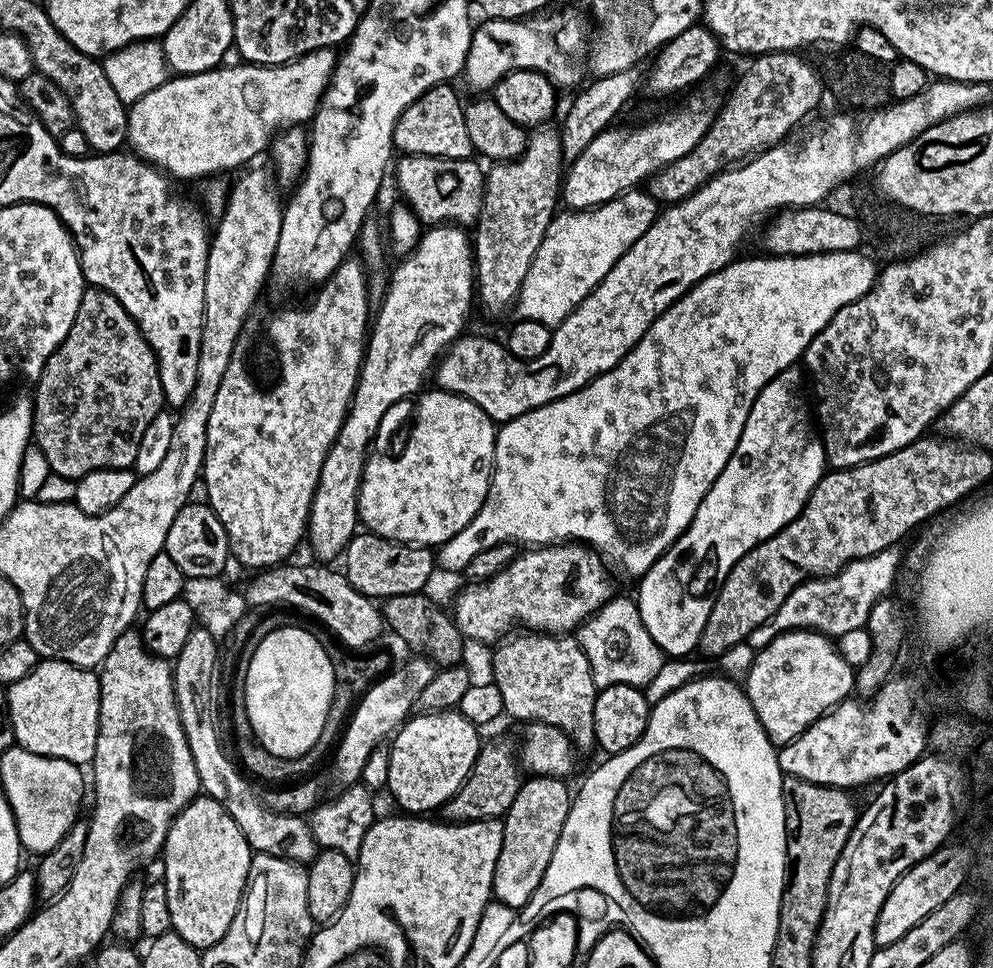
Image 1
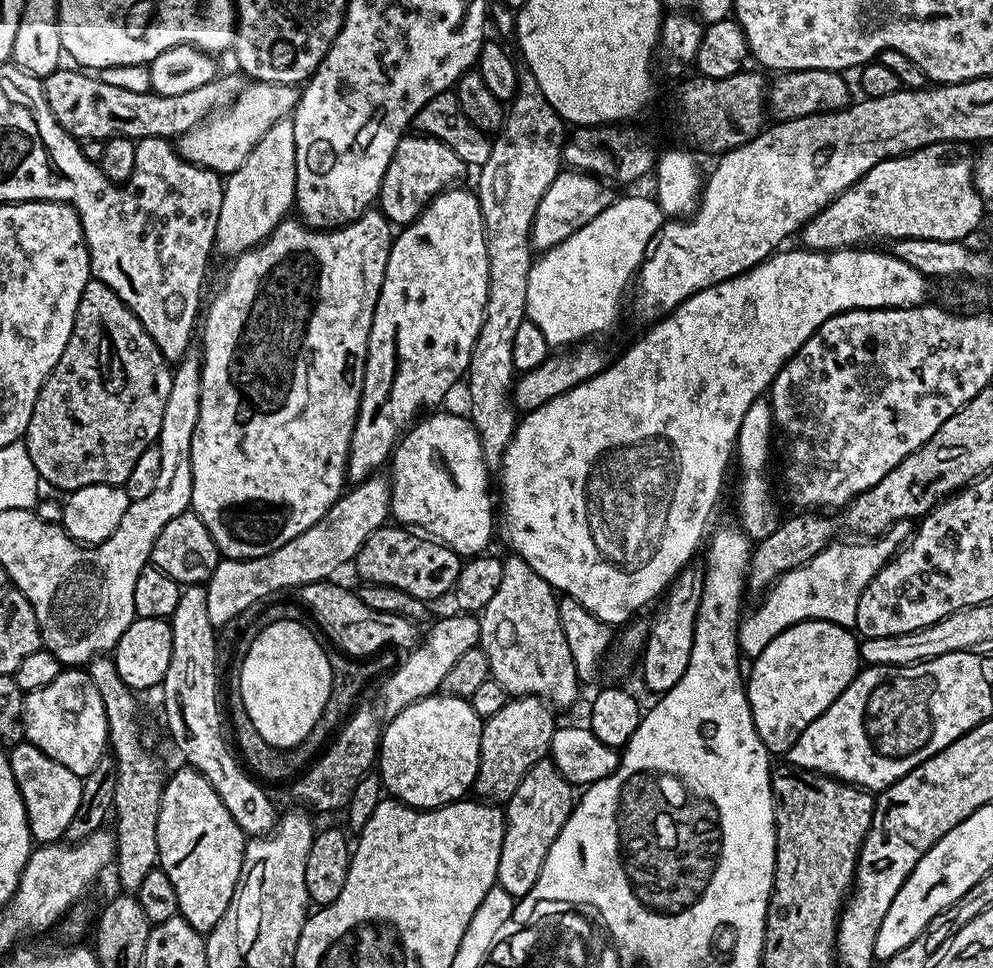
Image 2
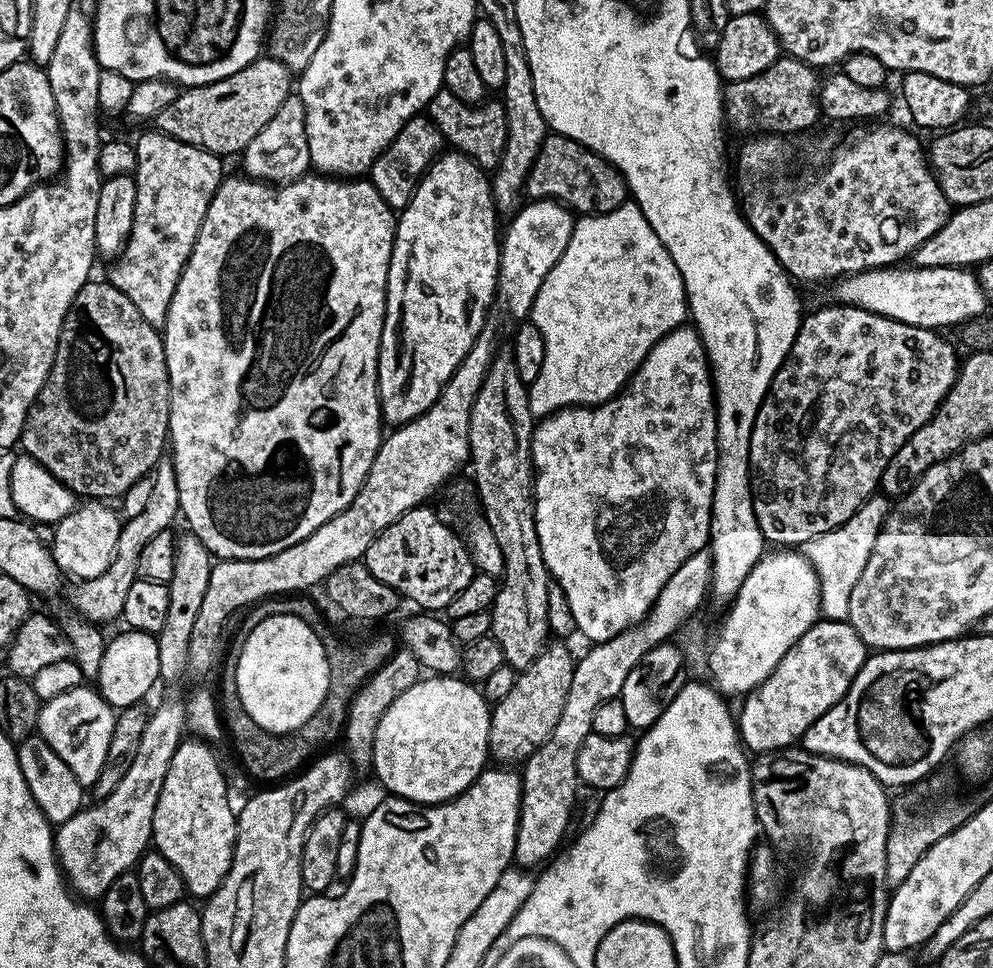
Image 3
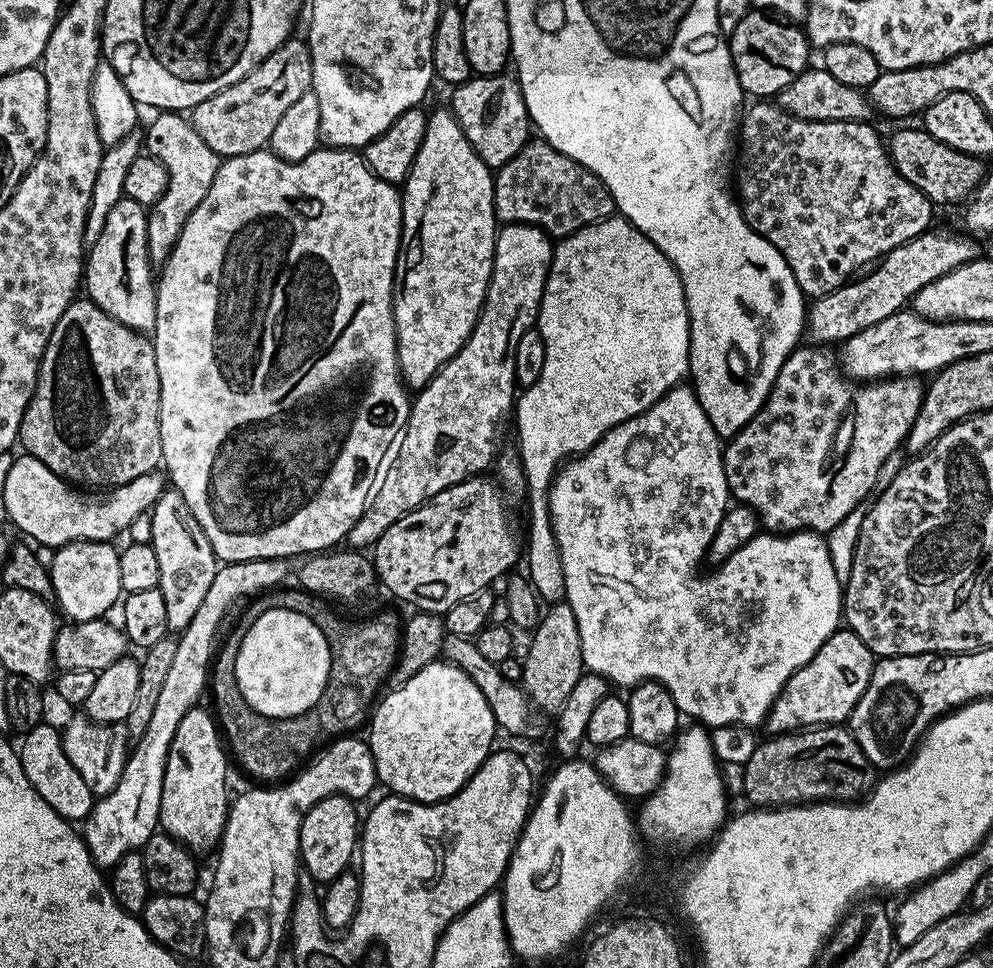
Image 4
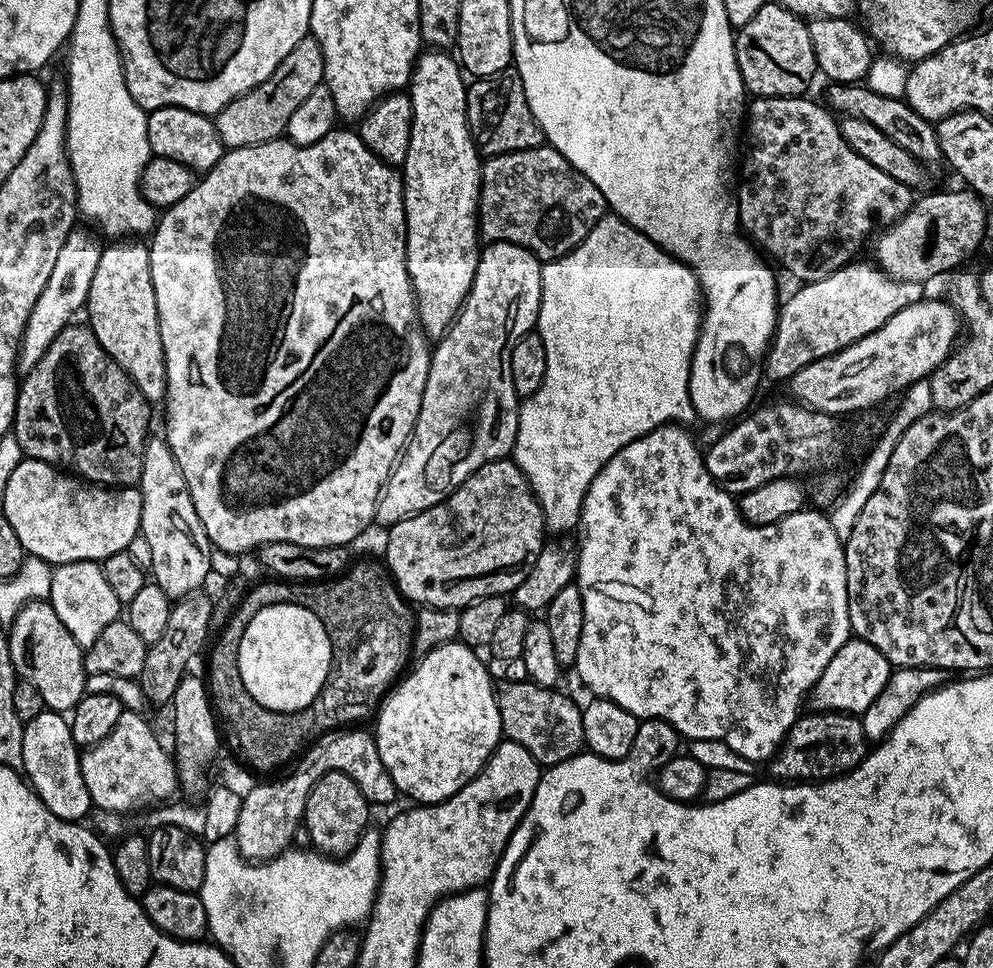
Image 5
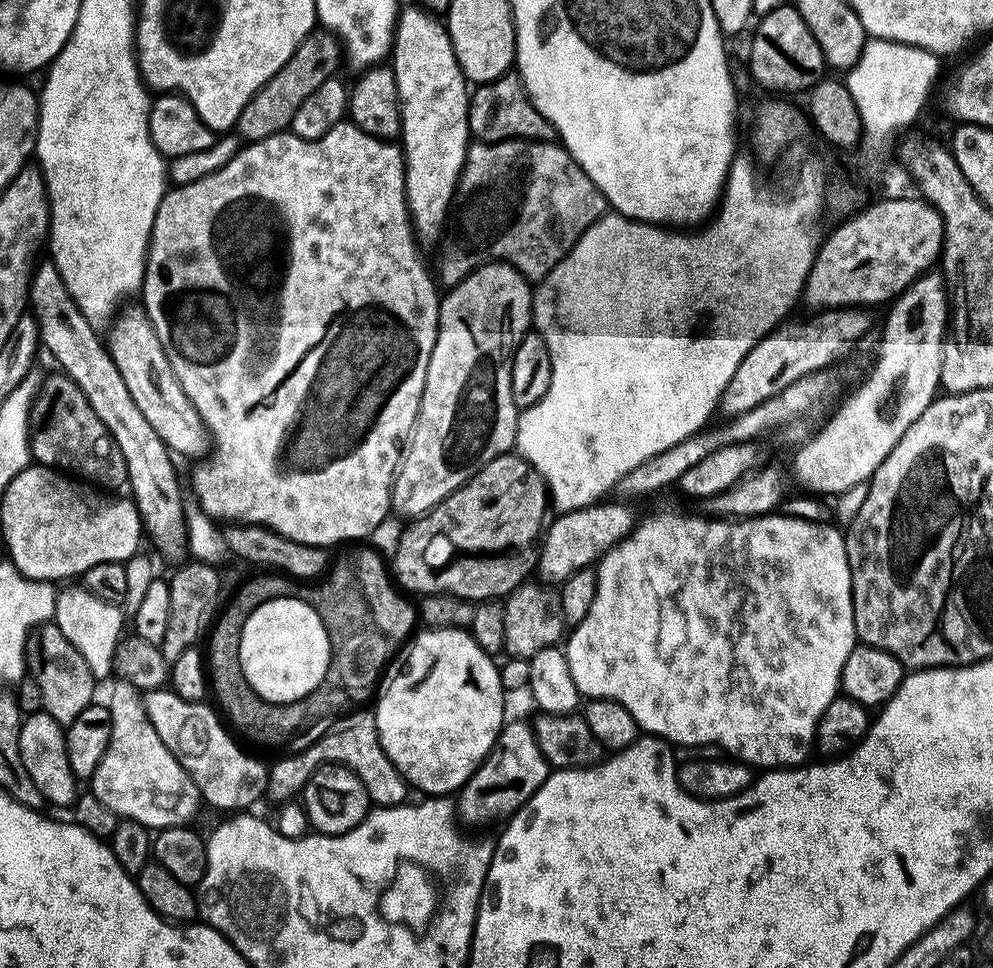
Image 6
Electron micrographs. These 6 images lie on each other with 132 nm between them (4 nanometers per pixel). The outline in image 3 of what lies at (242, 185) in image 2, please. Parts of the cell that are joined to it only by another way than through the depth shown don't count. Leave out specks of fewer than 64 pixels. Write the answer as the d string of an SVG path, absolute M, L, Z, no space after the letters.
M298 94L290 95L282 106L278 106L274 118L258 130L258 135L250 146L242 153L243 171L251 179L271 182L277 186L287 184L305 175L310 168L310 146L306 146L306 106L302 106L302 98Z

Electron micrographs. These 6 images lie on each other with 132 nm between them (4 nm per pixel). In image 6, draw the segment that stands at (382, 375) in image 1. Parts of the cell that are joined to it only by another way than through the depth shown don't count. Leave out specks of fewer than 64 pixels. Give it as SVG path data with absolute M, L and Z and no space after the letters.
M401 7L396 17L396 37L392 43L390 66L398 82L402 126L399 139L404 153L404 197L408 199L408 214L412 217L414 235L421 245L441 243L450 220L452 200L466 162L470 143L468 130L468 101L470 84L464 79L464 71L458 66L454 46L448 37L443 19L419 7Z

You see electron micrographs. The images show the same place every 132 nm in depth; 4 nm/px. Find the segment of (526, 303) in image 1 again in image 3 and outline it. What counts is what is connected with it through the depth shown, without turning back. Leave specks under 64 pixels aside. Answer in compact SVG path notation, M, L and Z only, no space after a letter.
M625 202L622 206L618 206L618 210L610 210L606 214L580 216L570 234L570 242L566 242L566 250L562 250L562 258L558 258L558 262L554 262L550 274L546 274L546 278L534 298L534 306L530 313L530 323L538 326L538 330L542 334L542 342L546 342L546 358L542 362L542 370L538 370L538 378L534 378L534 382L528 385L528 401L533 417L543 418L552 416L563 408L595 406L613 400L615 396L624 391L628 381L638 370L638 366L647 358L648 351L667 332L673 332L688 319L688 295L684 289L682 274L678 270L678 266L674 266L674 258L670 258L666 246L662 246L658 234L654 234L650 222L646 222L646 214L642 214L642 210L635 202Z

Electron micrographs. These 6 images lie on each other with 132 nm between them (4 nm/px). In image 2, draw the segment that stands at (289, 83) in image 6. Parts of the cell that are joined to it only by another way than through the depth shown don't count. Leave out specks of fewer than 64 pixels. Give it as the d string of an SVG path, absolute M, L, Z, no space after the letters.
M71 67L56 68L54 74L43 77L42 83L50 114L58 118L58 126L77 142L113 140L115 136L135 141L159 136L179 138L233 104L246 83L243 75L220 74L215 80L206 82L206 86L198 86L198 90L189 90L187 94L158 94L151 90L135 92L122 90L122 86L110 86L110 82L102 82L99 75Z

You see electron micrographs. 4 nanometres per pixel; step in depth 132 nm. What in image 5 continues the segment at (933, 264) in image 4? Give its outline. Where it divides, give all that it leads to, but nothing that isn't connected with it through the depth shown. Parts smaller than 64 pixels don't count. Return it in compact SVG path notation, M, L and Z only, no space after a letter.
M853 262L839 268L821 280L809 280L799 285L800 289L781 303L776 317L776 333L768 345L768 355L764 358L767 379L791 381L802 366L818 362L830 354L838 354L846 346L874 334L898 310L914 306L922 298L921 285L914 280L896 280L887 276L875 263Z

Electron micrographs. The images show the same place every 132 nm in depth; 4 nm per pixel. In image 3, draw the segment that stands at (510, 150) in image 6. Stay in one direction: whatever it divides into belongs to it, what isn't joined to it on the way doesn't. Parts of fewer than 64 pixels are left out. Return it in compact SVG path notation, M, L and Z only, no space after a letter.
M549 134L544 137L542 150L530 166L526 192L532 200L556 200L580 216L597 216L618 210L629 199L624 175L602 160L597 152L565 136Z

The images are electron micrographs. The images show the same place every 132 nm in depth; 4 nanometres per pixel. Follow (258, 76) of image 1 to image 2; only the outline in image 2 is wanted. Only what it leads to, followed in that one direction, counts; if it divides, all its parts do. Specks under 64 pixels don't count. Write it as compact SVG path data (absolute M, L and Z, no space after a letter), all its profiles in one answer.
M261 80L245 83L233 104L178 138L178 151L185 160L200 168L231 174L246 162L250 150L258 146L262 134L266 134L274 122L291 117L298 101L300 92L293 85L267 84Z

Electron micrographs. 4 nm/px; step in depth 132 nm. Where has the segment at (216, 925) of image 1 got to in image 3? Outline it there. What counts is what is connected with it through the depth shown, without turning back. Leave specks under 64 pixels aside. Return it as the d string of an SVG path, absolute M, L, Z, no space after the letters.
M199 738L181 739L170 758L170 766L158 794L158 806L154 810L152 844L155 851L161 852L166 862L170 862L170 866L174 866L178 874L182 874L182 882L189 897L207 898L216 893L230 870L236 845L237 813L234 808L232 812L232 804L228 801L228 784L224 781L224 772L220 769L212 748L211 743Z

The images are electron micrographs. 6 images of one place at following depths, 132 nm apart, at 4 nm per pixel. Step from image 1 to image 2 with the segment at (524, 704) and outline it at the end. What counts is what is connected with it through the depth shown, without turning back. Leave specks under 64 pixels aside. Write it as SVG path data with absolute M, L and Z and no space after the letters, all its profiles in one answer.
M508 554L503 557L504 569L502 570L502 583L498 586L498 591L495 592L494 598L490 598L490 602L486 602L484 611L479 613L480 621L480 642L479 648L486 654L486 658L490 658L490 679L498 682L498 686L502 686L502 690L508 692L509 697L515 698L518 696L538 696L541 700L547 702L553 709L568 708L580 696L580 688L582 681L578 678L576 667L574 666L574 657L570 654L570 646L566 646L566 634L562 634L562 622L558 618L558 610L560 602L557 593L546 582L546 578L542 578L534 571L518 555Z

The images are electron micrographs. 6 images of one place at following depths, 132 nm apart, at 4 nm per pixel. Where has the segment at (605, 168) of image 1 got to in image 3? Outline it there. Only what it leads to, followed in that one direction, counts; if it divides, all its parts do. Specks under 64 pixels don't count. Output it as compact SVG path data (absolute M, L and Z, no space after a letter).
M532 200L525 203L515 216L507 221L508 229L503 229L500 241L500 270L496 273L495 307L501 308L512 322L520 322L531 313L534 306L534 298L554 262L562 258L562 250L566 250L566 242L570 242L570 234L574 230L576 220L571 208L565 204L559 204L556 200Z

